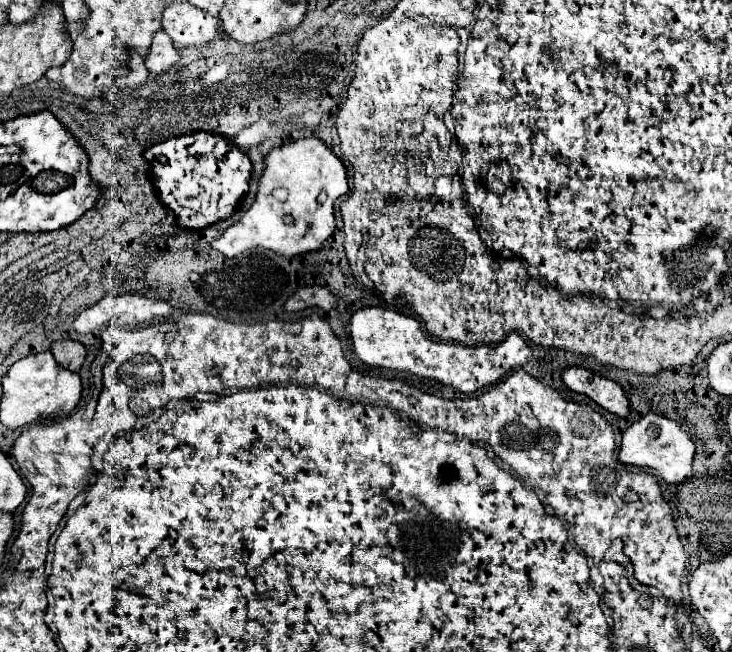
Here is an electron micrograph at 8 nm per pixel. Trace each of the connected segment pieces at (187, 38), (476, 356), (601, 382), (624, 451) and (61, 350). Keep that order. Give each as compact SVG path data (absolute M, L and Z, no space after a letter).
M170 2L162 12L162 28L178 46L204 46L216 32L216 18L190 2Z
M380 306L356 310L350 318L350 336L354 352L362 362L390 370L408 370L424 378L434 378L442 384L454 386L464 394L474 394L490 384L496 384L500 378L510 374L514 368L524 366L532 358L532 348L518 332L508 334L498 344L472 348L452 342L436 342L422 332L416 318Z
M570 366L562 372L564 384L578 394L584 394L592 398L596 404L600 404L604 410L618 414L626 418L630 414L630 400L620 384L614 380L608 380L594 370L582 368L582 366Z
M646 414L638 422L634 422L622 436L620 444L620 462L632 464L638 468L648 468L656 474L660 474L668 484L680 484L692 474L692 462L694 462L696 446L692 438L682 430L682 426L666 416L660 414Z
M60 340L52 344L52 354L60 362L60 366L78 372L86 358L86 348L74 340Z

